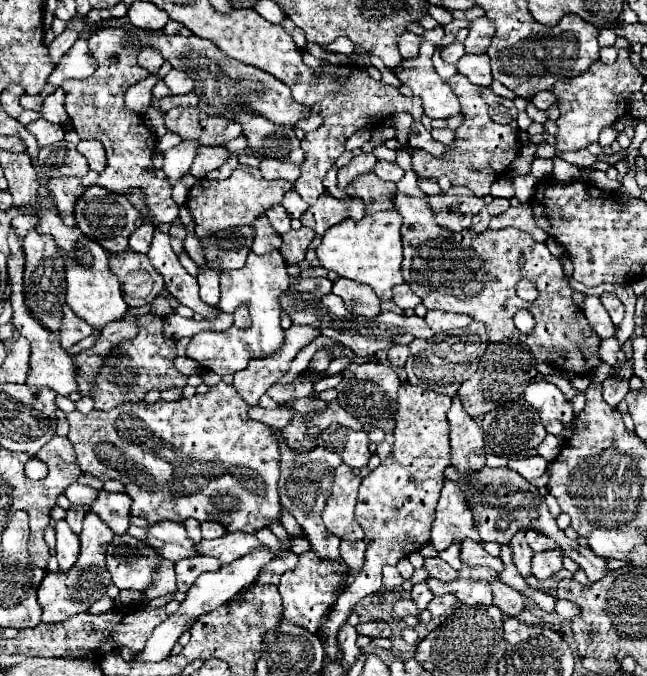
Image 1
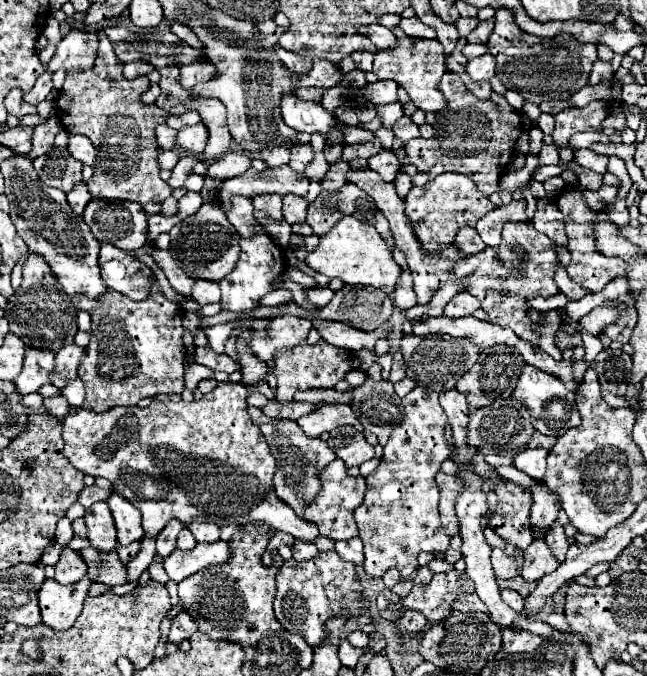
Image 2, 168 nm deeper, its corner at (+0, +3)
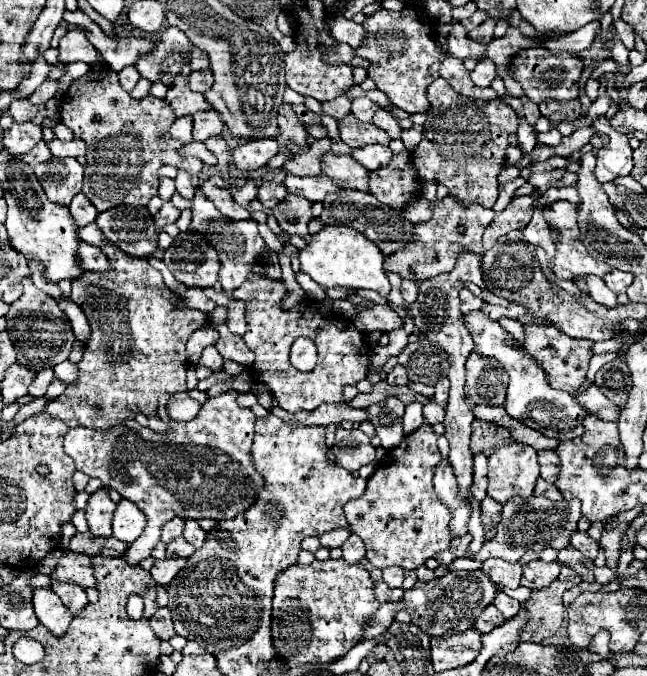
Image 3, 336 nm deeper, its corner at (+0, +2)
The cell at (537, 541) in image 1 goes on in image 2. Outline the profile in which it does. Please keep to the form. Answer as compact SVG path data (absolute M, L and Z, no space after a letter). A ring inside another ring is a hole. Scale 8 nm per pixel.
M538 483L530 491L532 491L532 497L534 497L532 515L530 515L532 525L544 527L544 525L550 525L552 521L556 521L558 511L560 511L560 501L552 493L552 489L544 487L544 483Z

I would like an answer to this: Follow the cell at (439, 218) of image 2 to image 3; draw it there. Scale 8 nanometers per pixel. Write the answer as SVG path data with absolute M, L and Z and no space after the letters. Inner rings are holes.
M448 194L442 200L436 198L430 202L432 206L432 218L428 222L414 224L414 240L404 244L398 252L394 252L386 262L384 270L400 274L400 278L408 280L426 280L442 272L450 272L454 268L456 256L462 250L470 252L484 252L482 248L482 234L486 226L494 218L494 210L484 208L482 204L464 204L460 198Z

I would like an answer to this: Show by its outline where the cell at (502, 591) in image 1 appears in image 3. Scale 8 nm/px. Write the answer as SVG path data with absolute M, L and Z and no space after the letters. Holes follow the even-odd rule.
M498 592L498 594L496 594L494 604L496 604L496 608L502 612L504 618L512 618L512 616L516 616L518 610L520 610L520 602L514 600L514 598L510 598L510 596L506 596L504 592Z

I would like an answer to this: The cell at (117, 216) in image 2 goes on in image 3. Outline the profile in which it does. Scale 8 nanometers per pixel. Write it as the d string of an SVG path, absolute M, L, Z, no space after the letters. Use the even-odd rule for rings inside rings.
M110 208L98 214L98 230L122 252L148 258L156 250L156 228L146 208Z

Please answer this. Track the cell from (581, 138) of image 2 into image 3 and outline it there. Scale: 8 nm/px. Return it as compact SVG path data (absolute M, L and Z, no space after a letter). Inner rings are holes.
M550 128L548 132L538 134L538 142L548 144L548 146L558 146L558 144L562 142L562 134L560 134L556 128Z

